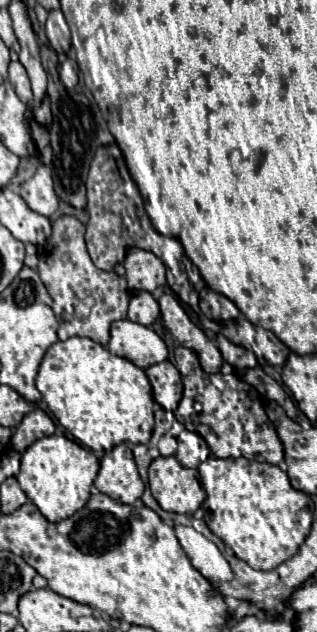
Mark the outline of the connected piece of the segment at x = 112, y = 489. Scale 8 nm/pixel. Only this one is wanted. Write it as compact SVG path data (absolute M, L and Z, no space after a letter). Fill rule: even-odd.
M126 444L112 448L102 458L94 486L122 504L134 504L142 496L144 482L140 480L138 468L134 464L132 450Z

